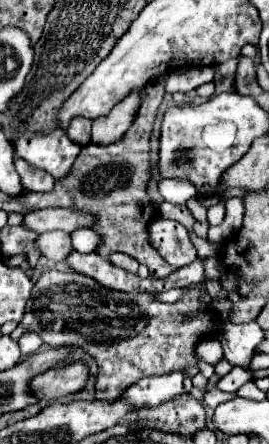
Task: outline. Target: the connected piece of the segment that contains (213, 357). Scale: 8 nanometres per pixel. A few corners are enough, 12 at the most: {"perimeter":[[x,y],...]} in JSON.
{"perimeter":[[219,339],[201,341],[197,357],[217,365],[223,357]]}

